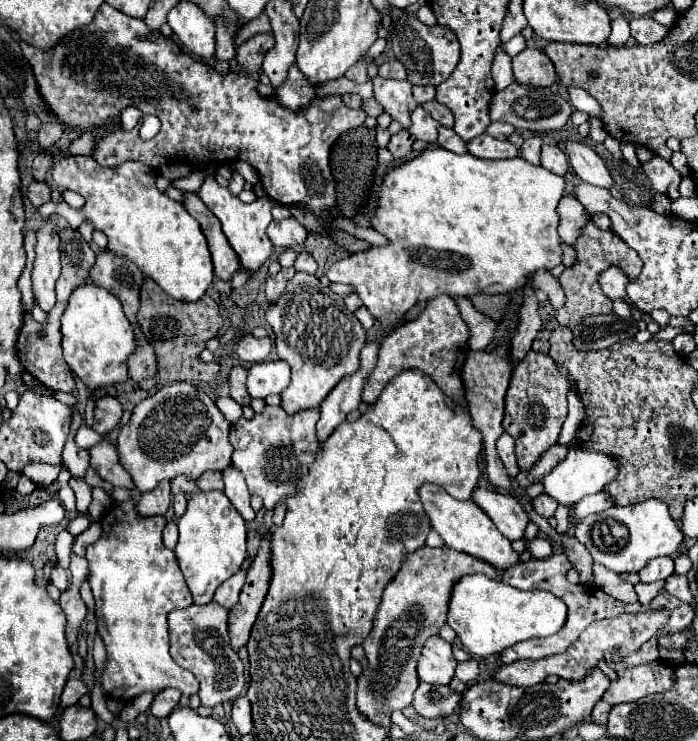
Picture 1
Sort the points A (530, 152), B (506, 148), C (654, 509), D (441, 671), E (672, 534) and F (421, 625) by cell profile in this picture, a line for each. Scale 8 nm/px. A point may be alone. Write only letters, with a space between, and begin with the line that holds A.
A
B
C E
D
F

